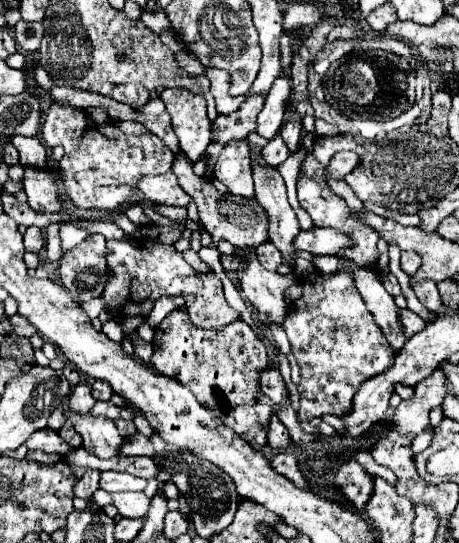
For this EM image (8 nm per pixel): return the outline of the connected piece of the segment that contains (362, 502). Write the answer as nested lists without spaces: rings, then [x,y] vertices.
[[[350,460],[336,472],[334,488],[338,488],[342,496],[356,506],[356,510],[362,510],[374,492],[374,476],[368,474],[360,462]]]

